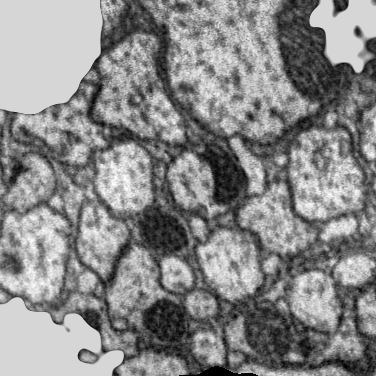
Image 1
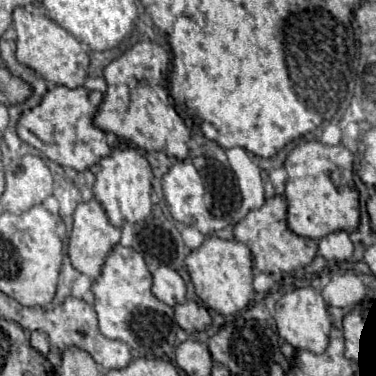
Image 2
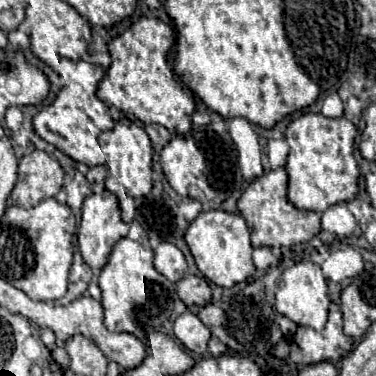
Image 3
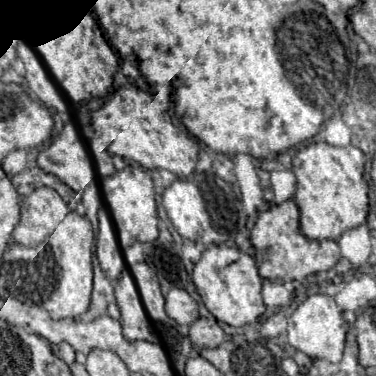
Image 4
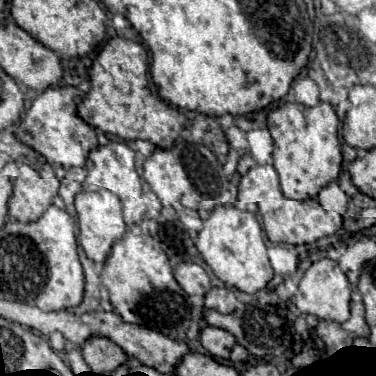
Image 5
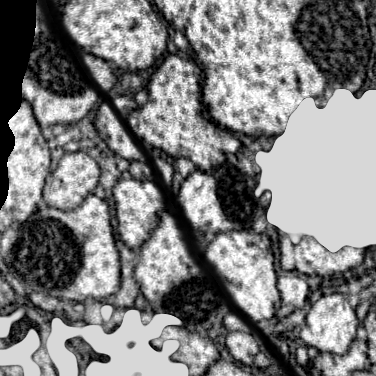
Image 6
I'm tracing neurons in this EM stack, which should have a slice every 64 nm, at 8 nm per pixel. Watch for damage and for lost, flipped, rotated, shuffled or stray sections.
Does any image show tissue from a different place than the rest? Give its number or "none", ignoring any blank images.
none

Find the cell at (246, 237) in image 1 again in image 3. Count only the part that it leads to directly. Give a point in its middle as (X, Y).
(220, 241)

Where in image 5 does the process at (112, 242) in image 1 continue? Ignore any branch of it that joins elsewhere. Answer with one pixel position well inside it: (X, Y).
(100, 214)

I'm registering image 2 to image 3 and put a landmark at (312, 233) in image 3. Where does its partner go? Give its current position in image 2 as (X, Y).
(312, 258)

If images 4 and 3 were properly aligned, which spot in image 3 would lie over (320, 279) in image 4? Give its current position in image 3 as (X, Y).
(305, 246)

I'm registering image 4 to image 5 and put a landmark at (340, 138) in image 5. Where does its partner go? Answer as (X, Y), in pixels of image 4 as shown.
(368, 178)

